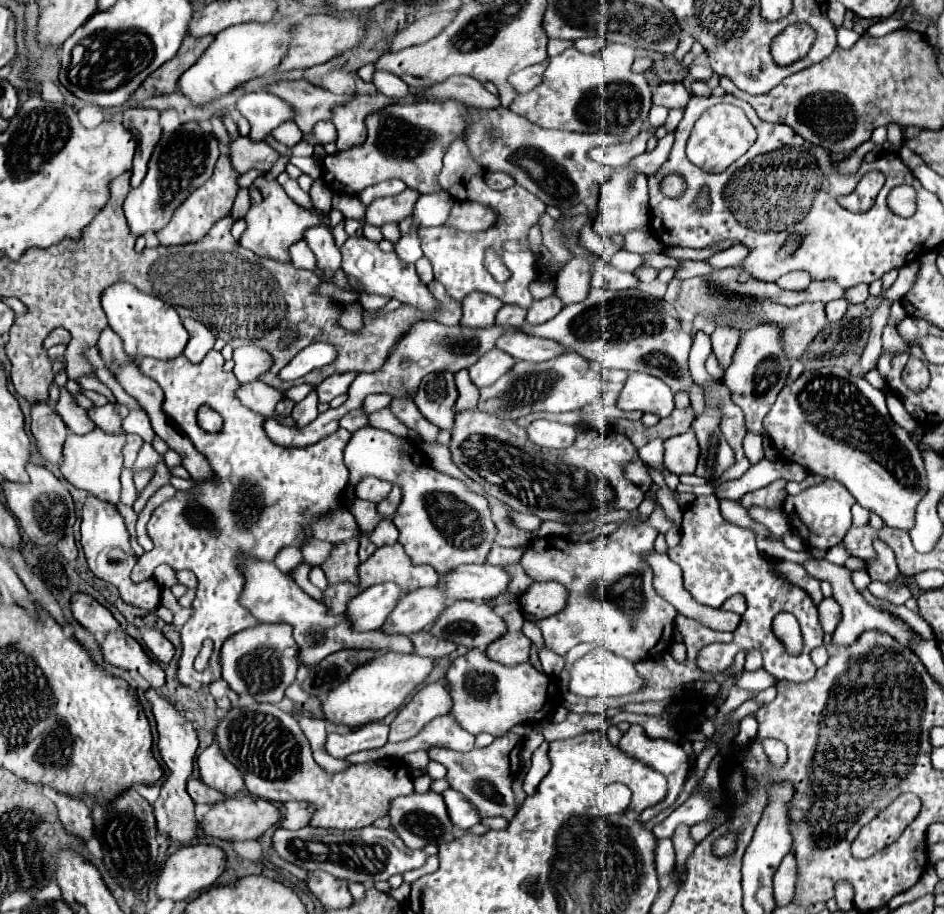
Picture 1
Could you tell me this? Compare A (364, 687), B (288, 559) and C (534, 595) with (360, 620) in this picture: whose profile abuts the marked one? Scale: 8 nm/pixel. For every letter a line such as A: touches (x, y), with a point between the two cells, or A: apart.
A: apart
B: apart
C: apart

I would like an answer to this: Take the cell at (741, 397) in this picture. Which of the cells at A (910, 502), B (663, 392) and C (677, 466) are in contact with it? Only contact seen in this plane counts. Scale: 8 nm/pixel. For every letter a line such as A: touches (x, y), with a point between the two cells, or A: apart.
A: touches (772, 406)
B: apart
C: apart

